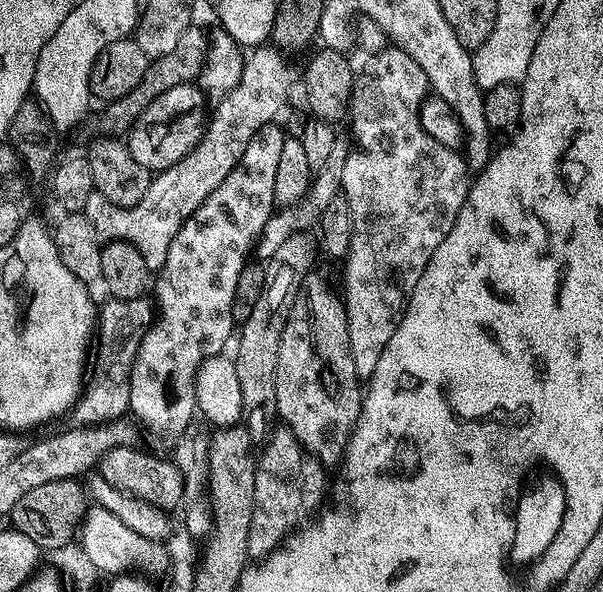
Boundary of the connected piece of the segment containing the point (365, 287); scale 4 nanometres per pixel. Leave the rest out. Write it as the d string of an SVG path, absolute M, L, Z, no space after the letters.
M395 44L371 59L369 66L372 67L368 75L361 82L359 79L352 83L347 117L350 122L352 118L352 138L356 147L353 145L349 149L340 181L352 217L352 239L348 257L342 262L344 294L348 297L348 331L354 368L362 380L371 379L374 368L378 368L378 356L382 356L382 348L390 344L390 336L394 336L394 328L398 328L402 320L414 284L418 284L422 272L426 272L426 264L430 264L430 256L434 256L438 244L442 244L450 228L454 228L470 185L470 171L463 153L446 148L446 144L438 144L420 123L420 106L430 93L426 72Z

